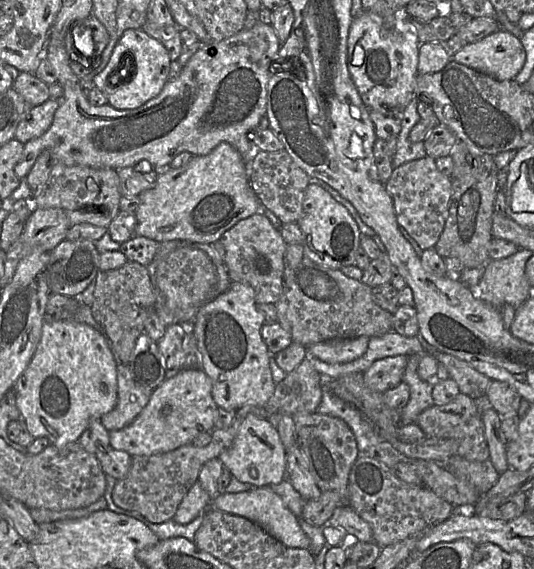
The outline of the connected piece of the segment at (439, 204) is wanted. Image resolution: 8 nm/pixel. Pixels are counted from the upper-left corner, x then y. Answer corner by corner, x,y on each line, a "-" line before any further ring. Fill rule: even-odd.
427,156
394,168
385,188
393,199
398,224
410,234
423,250
433,249
440,238
449,214
452,193
451,178
438,170
436,159

